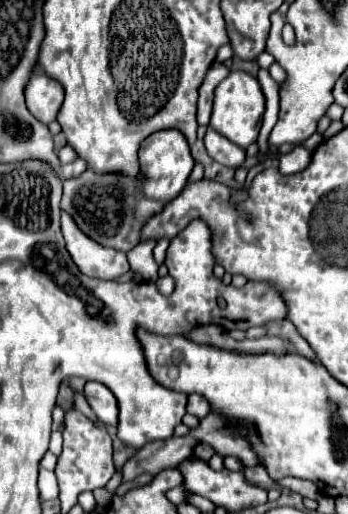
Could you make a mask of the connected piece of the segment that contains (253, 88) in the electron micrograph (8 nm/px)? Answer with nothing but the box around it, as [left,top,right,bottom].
[211,70,265,150]

